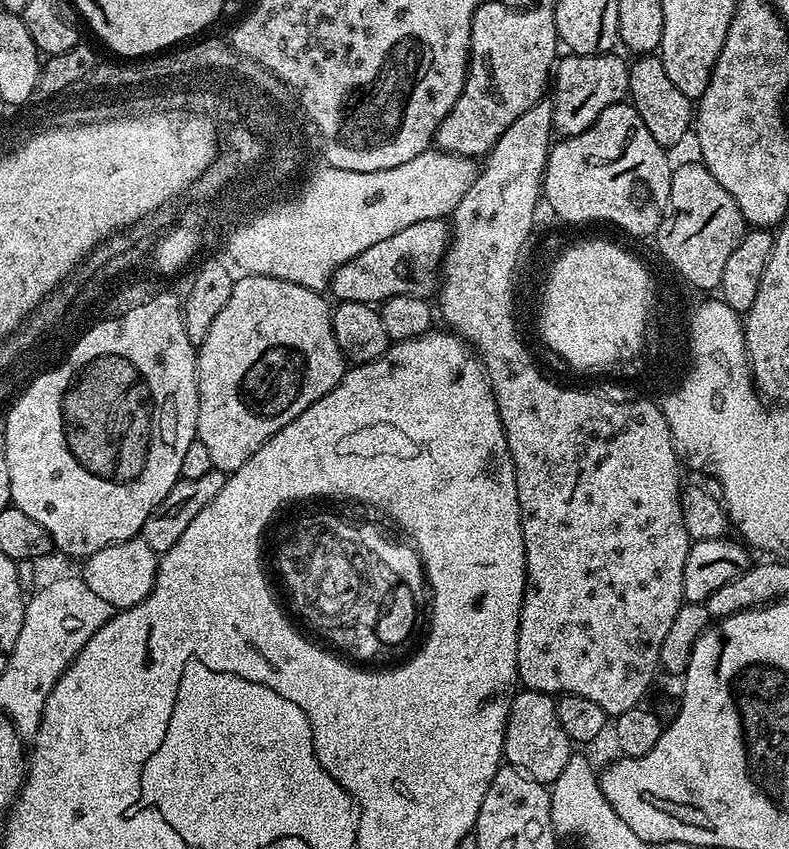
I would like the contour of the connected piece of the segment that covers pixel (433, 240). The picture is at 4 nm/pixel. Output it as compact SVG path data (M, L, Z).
M447 219L414 222L414 226L406 226L406 230L398 230L382 242L374 242L374 246L370 246L370 250L362 250L362 254L350 258L350 262L346 262L333 274L330 281L330 292L336 295L337 301L349 300L373 306L379 306L395 296L431 297L431 292L433 295L437 291L438 281L442 276L444 251L448 249L449 239L450 224Z

